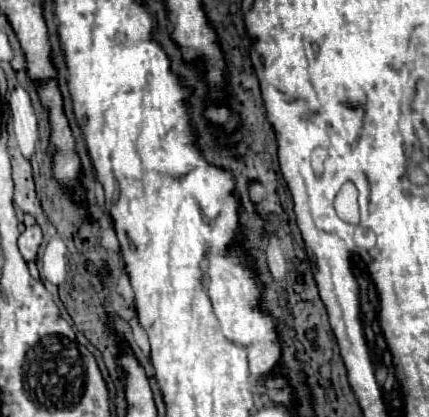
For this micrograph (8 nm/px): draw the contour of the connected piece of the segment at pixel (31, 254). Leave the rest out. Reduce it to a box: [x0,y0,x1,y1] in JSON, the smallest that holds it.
[19,223,43,261]

